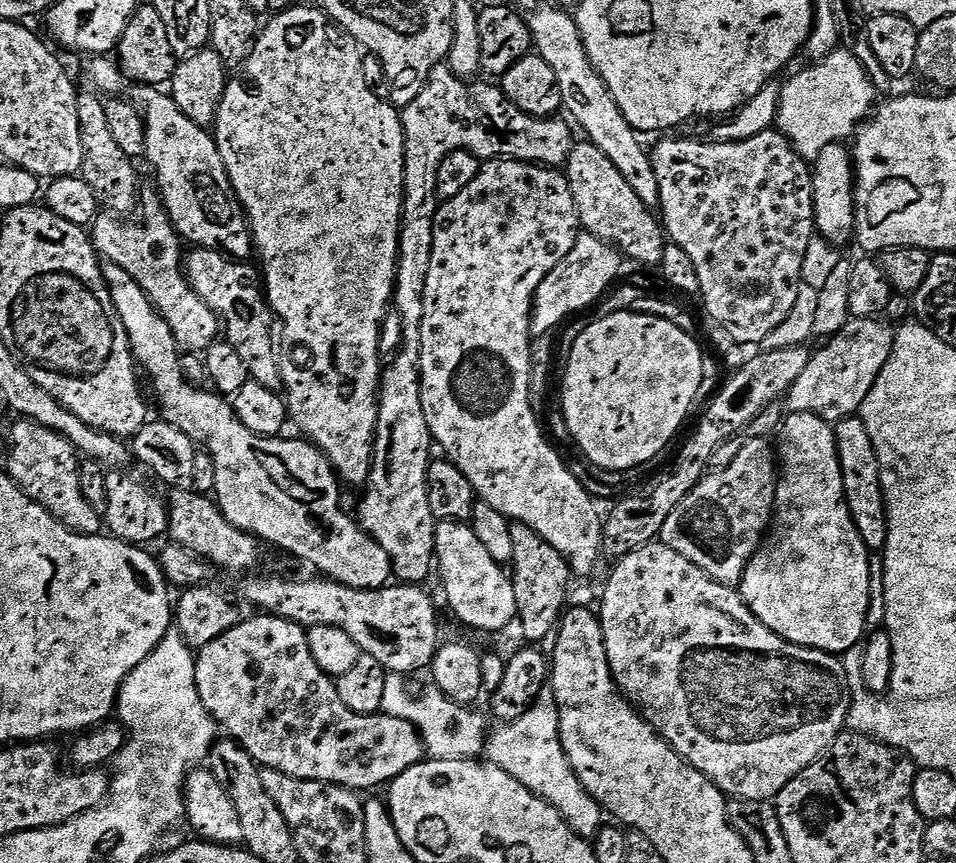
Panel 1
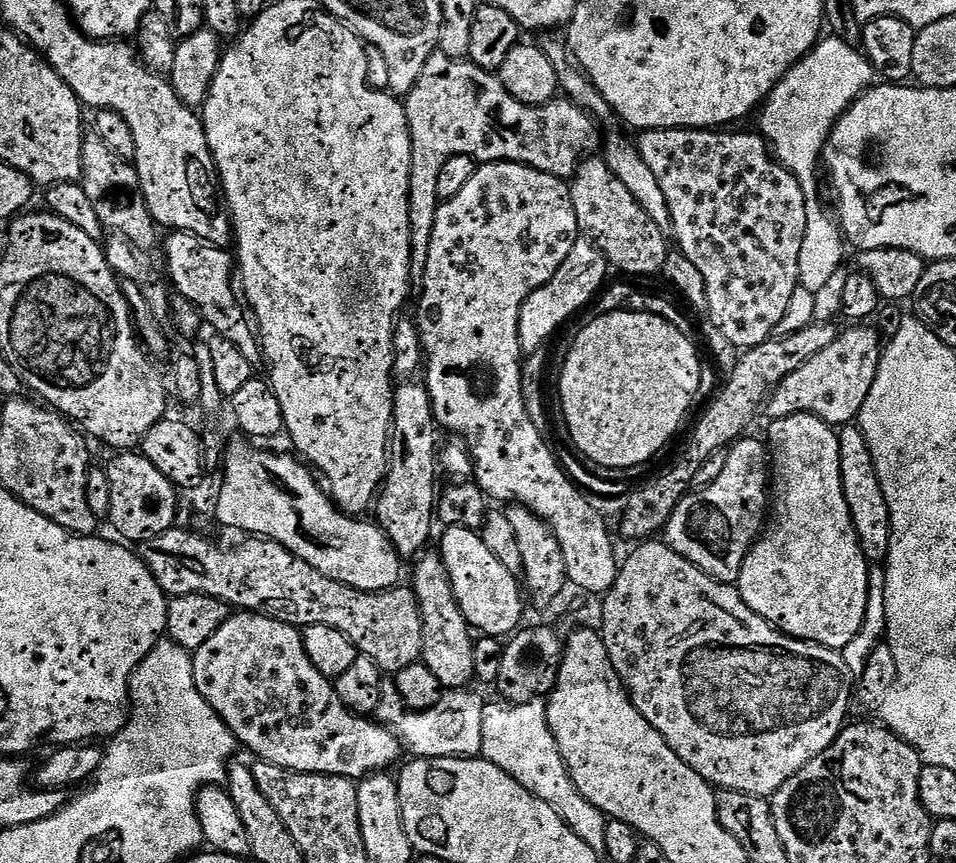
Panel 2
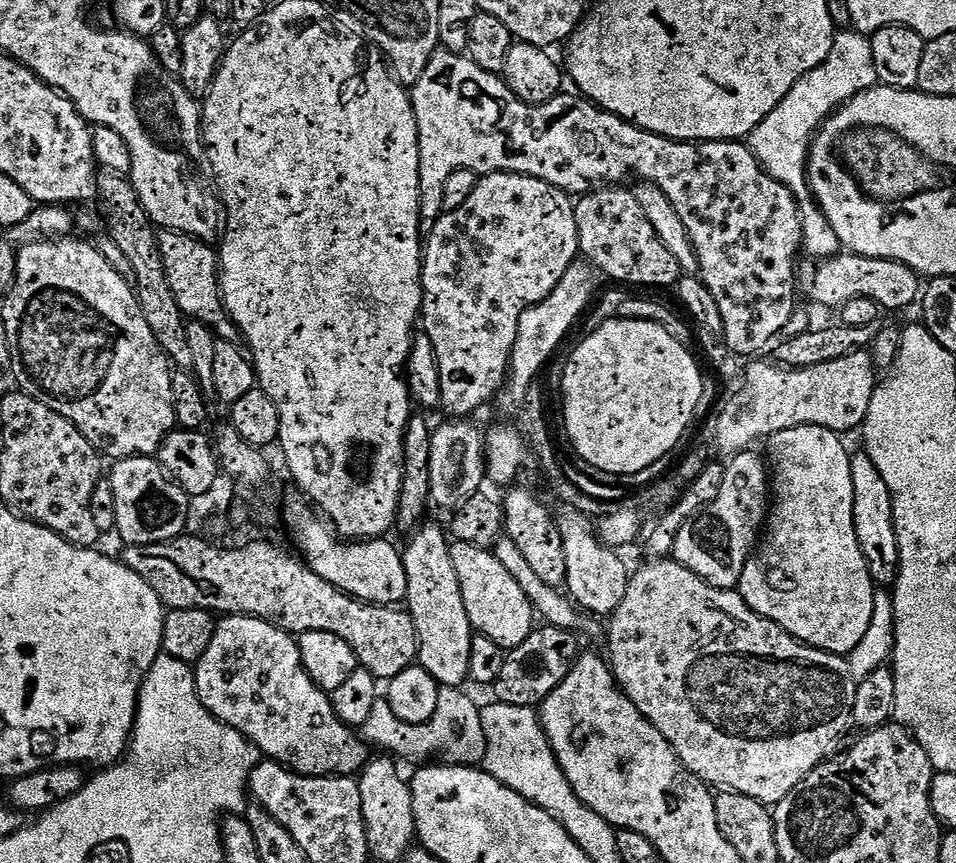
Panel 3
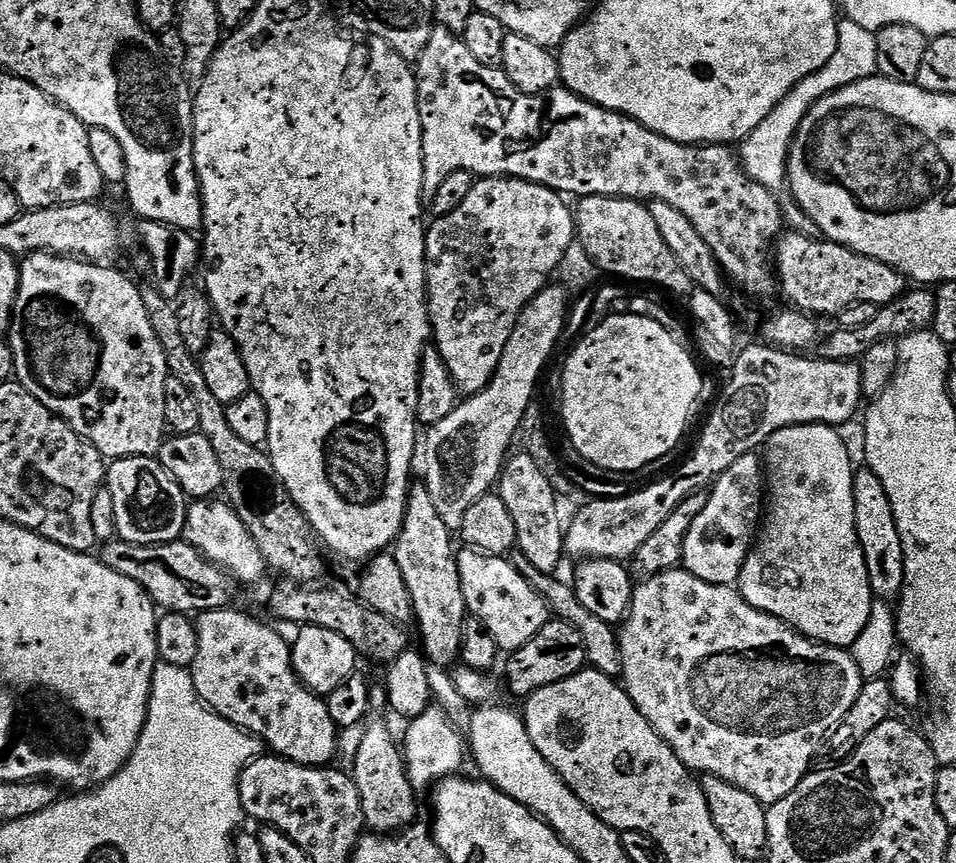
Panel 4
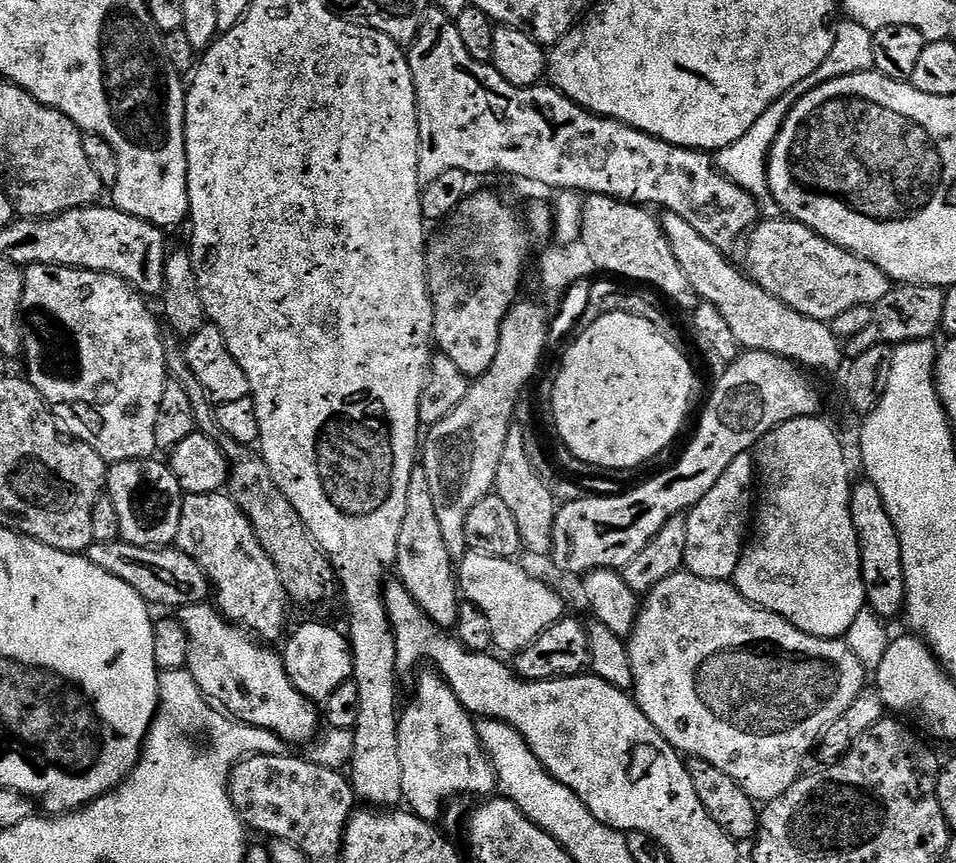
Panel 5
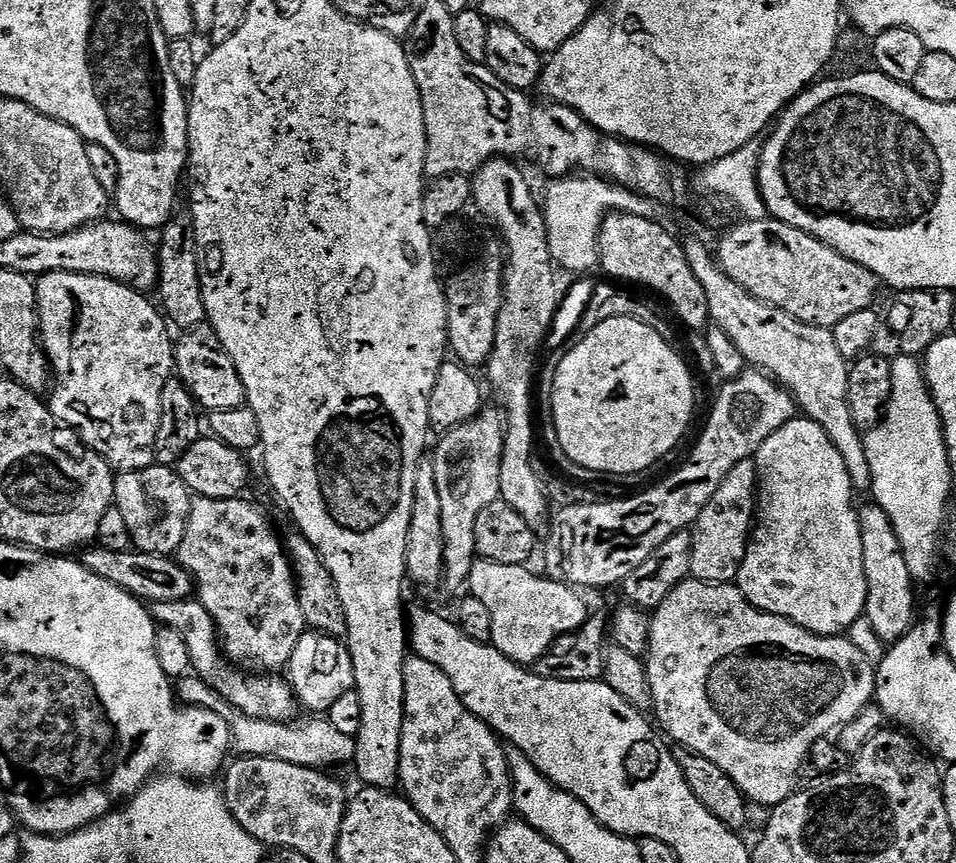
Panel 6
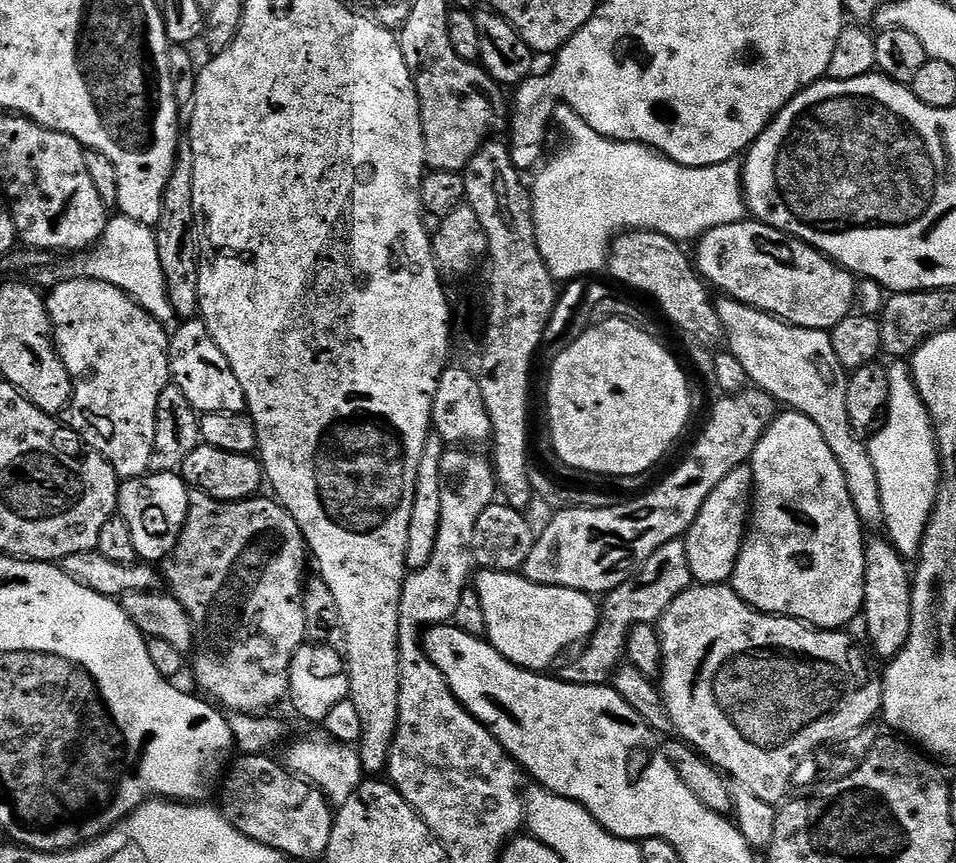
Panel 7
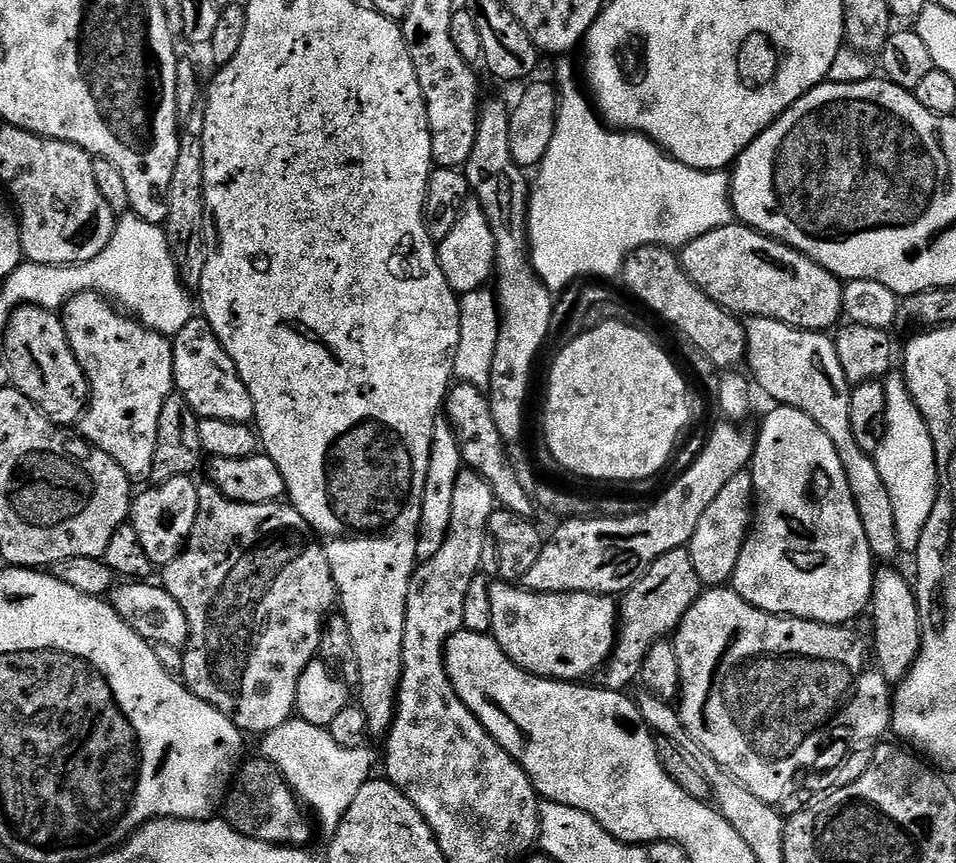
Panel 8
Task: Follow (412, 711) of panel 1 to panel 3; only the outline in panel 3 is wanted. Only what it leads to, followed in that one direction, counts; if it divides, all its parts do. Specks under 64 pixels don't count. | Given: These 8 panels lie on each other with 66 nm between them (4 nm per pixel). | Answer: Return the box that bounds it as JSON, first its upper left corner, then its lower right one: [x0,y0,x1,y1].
[360,689,485,764]

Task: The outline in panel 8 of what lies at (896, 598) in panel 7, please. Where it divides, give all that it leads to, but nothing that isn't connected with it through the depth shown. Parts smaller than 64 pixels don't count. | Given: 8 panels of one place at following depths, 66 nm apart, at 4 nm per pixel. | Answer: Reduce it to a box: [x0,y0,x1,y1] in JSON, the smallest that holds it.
[870,566,920,686]

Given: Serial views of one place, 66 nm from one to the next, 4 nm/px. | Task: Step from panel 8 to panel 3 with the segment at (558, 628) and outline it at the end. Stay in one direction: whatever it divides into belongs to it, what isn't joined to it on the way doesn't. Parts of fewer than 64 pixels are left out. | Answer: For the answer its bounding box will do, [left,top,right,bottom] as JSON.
[452,542,534,650]

